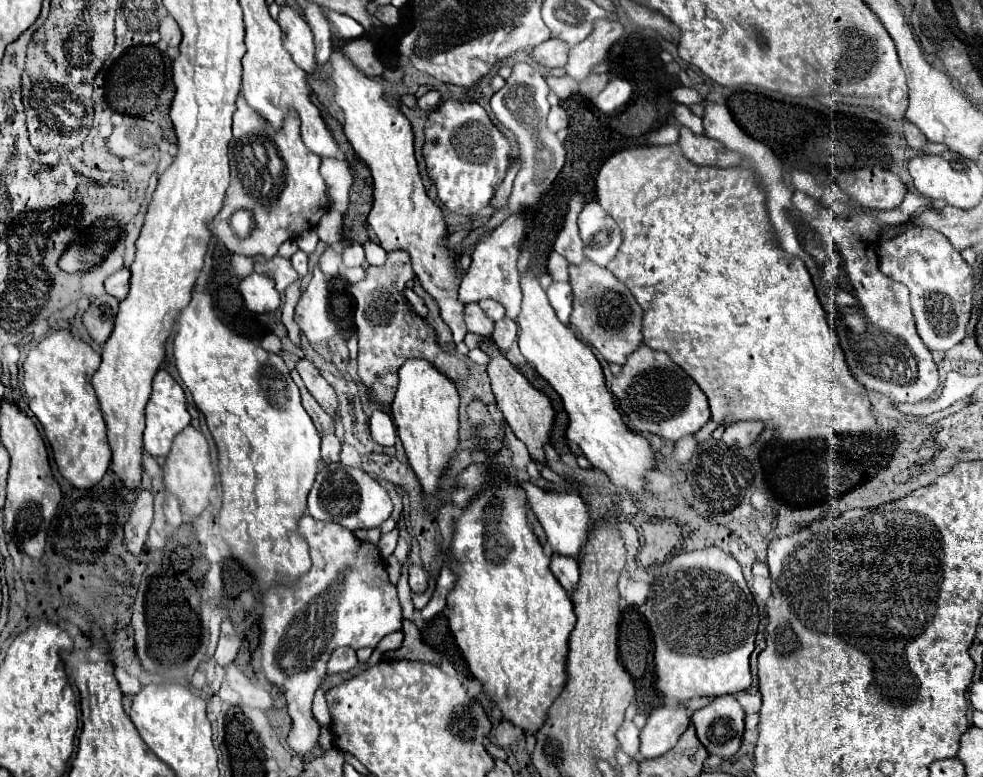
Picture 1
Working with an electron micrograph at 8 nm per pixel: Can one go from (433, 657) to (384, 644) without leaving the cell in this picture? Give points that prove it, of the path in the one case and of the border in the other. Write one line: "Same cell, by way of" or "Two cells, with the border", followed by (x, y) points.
Two cells, with the border (384, 654), (391, 651), (396, 651), (397, 649), (401, 648), (401, 645), (403, 645), (404, 641), (403, 632)

